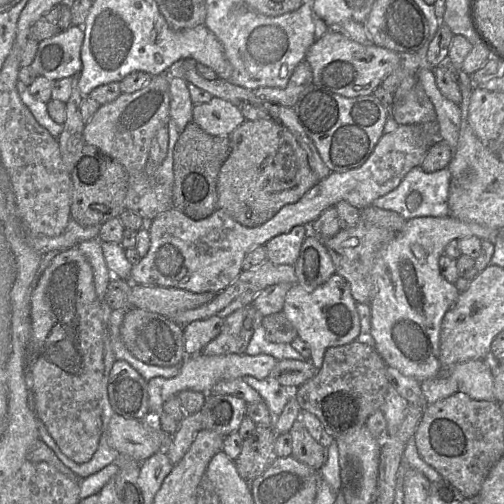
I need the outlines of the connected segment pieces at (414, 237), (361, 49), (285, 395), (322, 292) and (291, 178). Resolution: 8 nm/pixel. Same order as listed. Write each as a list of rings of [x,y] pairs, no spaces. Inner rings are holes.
[[[451,215],[445,217],[419,217],[407,220],[396,238],[383,249],[376,259],[374,280],[376,294],[370,302],[371,335],[375,349],[388,366],[419,382],[436,377],[441,369],[439,360],[440,332],[443,318],[456,303],[461,292],[455,283],[449,283],[441,274],[439,259],[448,243],[454,239],[477,236],[494,242],[500,230],[475,222],[464,222]]]
[[[329,29],[310,46],[305,60],[313,73],[313,84],[353,98],[373,94],[381,82],[399,66],[400,54],[375,44],[360,44],[336,29]]]
[[[245,376],[243,381],[256,390],[263,399],[274,418],[279,417],[287,403],[294,397],[298,388],[281,385],[273,376],[263,380],[251,376]]]
[[[336,273],[312,292],[298,284],[294,284],[288,291],[282,312],[295,327],[298,337],[309,345],[309,361],[316,369],[321,369],[328,348],[343,346],[357,339],[361,323],[356,304],[349,283]]]
[[[245,120],[230,135],[231,151],[218,178],[218,209],[227,212],[246,227],[257,227],[270,220],[285,205],[300,200],[319,182],[312,171],[305,150],[295,136],[281,124],[271,120]]]

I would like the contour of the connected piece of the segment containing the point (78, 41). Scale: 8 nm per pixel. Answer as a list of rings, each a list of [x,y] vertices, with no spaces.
[[[72,25],[62,33],[40,41],[30,66],[38,76],[53,81],[77,77],[82,70],[81,49],[84,36],[83,26]]]

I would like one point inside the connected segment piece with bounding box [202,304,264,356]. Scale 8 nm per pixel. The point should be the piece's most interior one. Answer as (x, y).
(239, 327)

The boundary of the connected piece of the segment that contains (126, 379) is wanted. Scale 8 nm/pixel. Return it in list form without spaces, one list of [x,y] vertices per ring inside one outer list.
[[[116,360],[112,366],[107,395],[114,414],[128,419],[143,419],[150,414],[148,381],[124,360]]]

